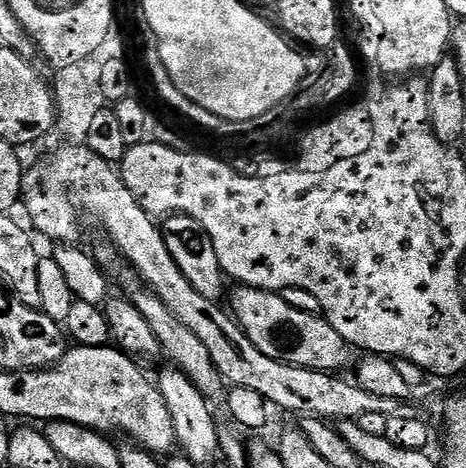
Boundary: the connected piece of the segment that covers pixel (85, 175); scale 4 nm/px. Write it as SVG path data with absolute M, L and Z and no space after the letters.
M83 143L65 144L53 157L44 157L37 165L29 164L24 171L21 185L22 208L24 207L29 219L32 220L31 228L41 238L49 237L50 240L56 241L55 243L79 242L76 240L80 237L80 213L93 217L108 232L107 240L116 246L118 252L124 256L124 260L135 269L140 280L158 295L158 299L162 299L162 303L166 303L166 307L170 307L174 315L178 315L178 319L182 319L182 323L186 323L186 327L190 327L190 331L194 331L194 335L198 335L198 340L206 347L206 351L210 351L210 359L214 359L214 367L218 367L225 382L229 386L250 387L250 391L258 391L258 395L268 400L269 406L276 408L277 405L278 408L285 409L288 413L296 413L295 415L300 417L322 417L329 423L355 421L357 417L371 413L397 412L396 399L380 398L371 394L355 380L343 381L340 378L343 376L332 371L323 373L317 369L294 367L262 355L262 351L258 351L258 347L254 347L248 336L241 331L240 324L227 308L219 309L221 306L217 302L205 299L204 296L198 295L198 291L194 291L194 287L190 287L190 279L186 279L186 275L178 271L178 263L174 263L170 251L166 251L166 239L161 226L151 213L147 213L140 206L138 199L130 195L130 187L126 187L126 183L120 178L117 166L94 155L94 151L90 151Z

